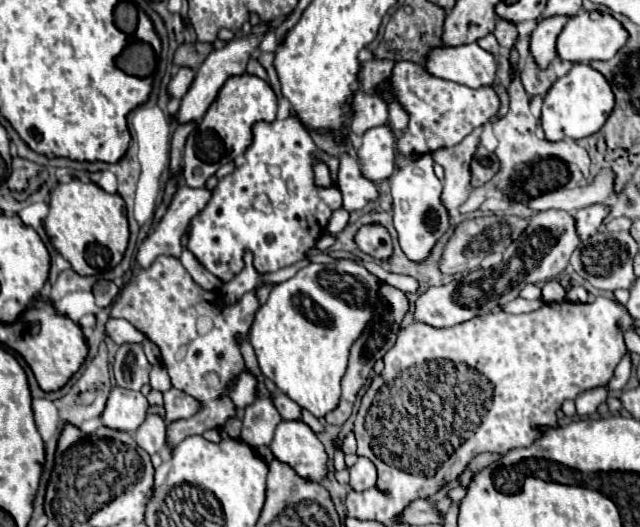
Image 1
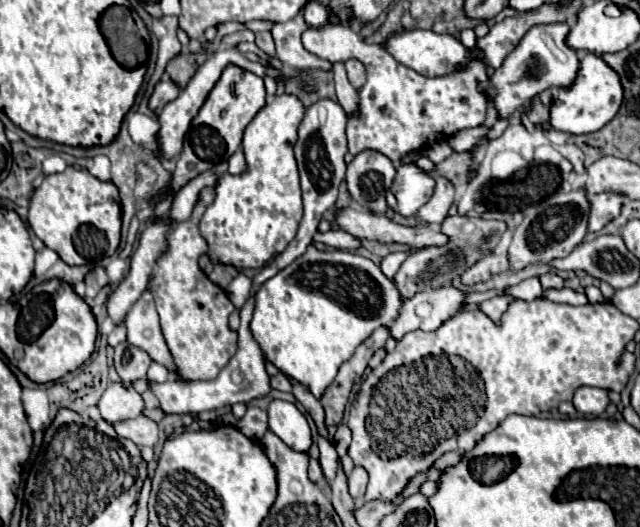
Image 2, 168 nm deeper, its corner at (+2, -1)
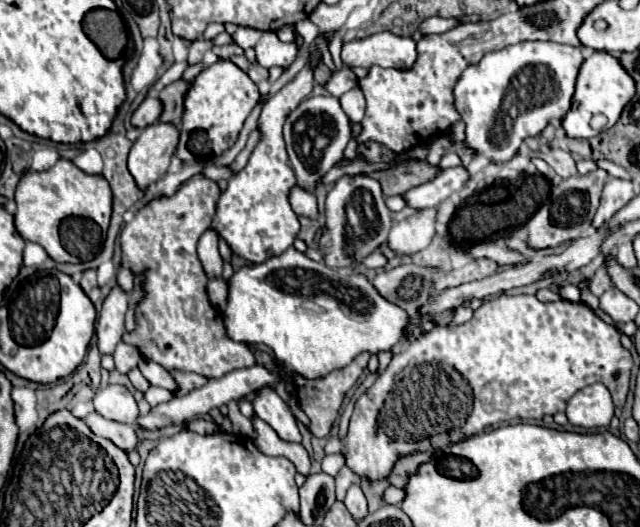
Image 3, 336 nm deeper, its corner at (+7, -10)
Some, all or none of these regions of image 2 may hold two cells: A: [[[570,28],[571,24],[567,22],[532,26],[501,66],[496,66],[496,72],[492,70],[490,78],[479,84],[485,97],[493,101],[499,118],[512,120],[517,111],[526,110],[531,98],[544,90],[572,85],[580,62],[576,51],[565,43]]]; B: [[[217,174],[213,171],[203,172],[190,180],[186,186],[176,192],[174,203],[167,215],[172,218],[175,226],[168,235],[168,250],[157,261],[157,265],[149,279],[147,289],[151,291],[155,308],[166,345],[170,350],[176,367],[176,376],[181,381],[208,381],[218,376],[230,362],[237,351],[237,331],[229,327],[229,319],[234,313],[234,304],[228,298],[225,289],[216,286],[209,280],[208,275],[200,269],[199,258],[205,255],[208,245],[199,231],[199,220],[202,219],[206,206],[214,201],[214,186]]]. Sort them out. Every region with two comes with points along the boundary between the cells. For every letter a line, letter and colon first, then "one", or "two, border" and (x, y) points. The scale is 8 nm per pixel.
A: one
B: two, border (213, 187), (204, 187), (199, 192), (191, 214), (186, 219), (175, 223)

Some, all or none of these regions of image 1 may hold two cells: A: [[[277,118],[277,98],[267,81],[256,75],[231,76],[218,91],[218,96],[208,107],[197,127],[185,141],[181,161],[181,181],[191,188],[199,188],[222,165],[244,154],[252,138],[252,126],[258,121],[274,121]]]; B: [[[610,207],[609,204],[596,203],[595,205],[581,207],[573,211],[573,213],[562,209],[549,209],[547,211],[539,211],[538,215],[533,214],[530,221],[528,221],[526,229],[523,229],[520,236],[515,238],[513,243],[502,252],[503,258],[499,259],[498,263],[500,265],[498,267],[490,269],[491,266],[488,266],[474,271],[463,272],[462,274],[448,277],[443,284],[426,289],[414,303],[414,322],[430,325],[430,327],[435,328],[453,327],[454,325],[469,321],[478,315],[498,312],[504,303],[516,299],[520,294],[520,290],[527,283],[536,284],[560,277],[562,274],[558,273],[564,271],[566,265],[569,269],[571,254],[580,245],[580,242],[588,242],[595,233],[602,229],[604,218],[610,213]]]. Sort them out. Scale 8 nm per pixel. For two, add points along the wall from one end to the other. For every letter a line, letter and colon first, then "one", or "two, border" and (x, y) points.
A: one
B: two, border (572, 213), (576, 221), (577, 235), (581, 240)

